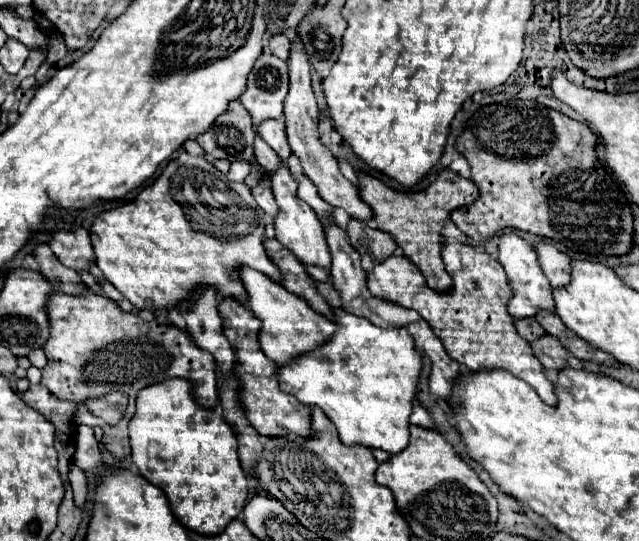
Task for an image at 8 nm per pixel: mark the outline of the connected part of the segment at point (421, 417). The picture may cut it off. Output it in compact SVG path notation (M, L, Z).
M416 404L414 406L414 410L412 410L412 416L410 416L410 422L414 424L414 426L420 426L420 428L436 428L436 424L434 424L434 420L430 418L430 414L420 406L420 404Z

